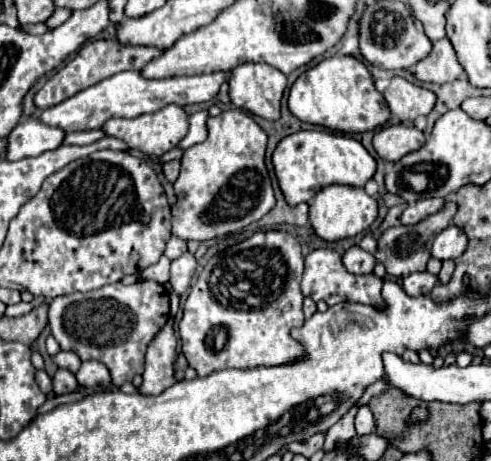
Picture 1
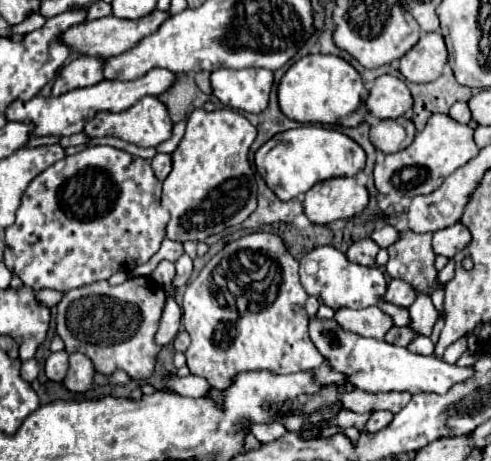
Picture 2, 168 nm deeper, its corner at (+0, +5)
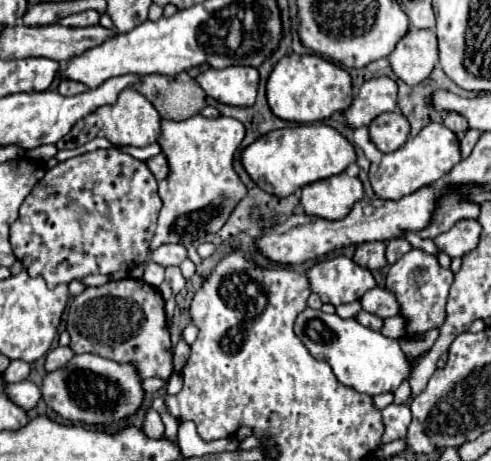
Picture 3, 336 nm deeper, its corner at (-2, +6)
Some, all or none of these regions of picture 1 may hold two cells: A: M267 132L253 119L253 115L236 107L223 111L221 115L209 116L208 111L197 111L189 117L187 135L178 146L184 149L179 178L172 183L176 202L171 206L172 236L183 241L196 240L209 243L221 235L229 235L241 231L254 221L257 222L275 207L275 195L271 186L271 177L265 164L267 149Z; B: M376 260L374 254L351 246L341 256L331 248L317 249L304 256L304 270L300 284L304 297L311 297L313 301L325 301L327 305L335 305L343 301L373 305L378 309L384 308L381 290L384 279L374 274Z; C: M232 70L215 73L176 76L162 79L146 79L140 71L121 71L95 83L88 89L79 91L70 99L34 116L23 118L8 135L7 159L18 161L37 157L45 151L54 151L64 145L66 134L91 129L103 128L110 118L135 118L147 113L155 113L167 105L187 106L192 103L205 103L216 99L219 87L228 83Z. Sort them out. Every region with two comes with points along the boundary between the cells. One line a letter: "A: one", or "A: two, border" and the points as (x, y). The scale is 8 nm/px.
A: two, border (209, 116), (206, 120), (208, 132), (205, 138), (184, 150)
B: two, border (342, 256), (342, 265), (352, 274), (373, 273)
C: two, border (34, 116), (49, 125), (59, 126), (66, 133)

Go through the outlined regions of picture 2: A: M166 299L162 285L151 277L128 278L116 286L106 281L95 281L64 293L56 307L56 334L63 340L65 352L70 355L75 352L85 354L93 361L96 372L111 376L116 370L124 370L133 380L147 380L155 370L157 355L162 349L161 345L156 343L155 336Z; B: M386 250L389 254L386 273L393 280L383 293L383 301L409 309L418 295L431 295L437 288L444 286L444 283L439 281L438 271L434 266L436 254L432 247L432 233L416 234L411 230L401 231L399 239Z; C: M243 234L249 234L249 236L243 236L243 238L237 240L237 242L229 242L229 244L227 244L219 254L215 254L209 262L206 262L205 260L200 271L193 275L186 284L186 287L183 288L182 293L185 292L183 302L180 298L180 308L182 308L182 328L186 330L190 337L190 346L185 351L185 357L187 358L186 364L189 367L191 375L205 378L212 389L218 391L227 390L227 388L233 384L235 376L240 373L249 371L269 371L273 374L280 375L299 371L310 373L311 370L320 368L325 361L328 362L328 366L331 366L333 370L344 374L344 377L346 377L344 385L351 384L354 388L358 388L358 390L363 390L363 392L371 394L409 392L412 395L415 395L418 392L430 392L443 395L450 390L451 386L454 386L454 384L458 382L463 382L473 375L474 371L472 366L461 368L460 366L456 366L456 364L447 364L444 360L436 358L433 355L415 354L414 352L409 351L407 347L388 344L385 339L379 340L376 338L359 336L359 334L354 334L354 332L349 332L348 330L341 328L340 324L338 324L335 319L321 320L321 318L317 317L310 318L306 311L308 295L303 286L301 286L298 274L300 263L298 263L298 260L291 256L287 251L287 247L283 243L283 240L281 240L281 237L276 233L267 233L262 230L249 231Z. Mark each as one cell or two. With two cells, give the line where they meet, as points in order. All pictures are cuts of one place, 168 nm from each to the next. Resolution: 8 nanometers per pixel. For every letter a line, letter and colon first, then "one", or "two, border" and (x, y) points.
A: one
B: two, border (393, 279), (403, 279), (418, 294)
C: two, border (310, 318), (307, 323), (308, 337), (326, 360)

